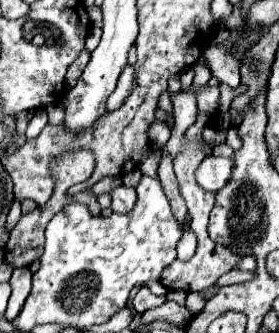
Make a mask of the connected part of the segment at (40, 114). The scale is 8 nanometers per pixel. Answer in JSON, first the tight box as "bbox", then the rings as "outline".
{"bbox":[26,110,48,140],"outline":[[[38,110],[38,112],[34,114],[34,118],[30,120],[30,124],[28,124],[26,138],[28,138],[28,140],[30,140],[30,138],[36,138],[38,132],[40,132],[46,124],[48,124],[48,116],[46,116],[46,112],[44,112],[44,110]]]}

